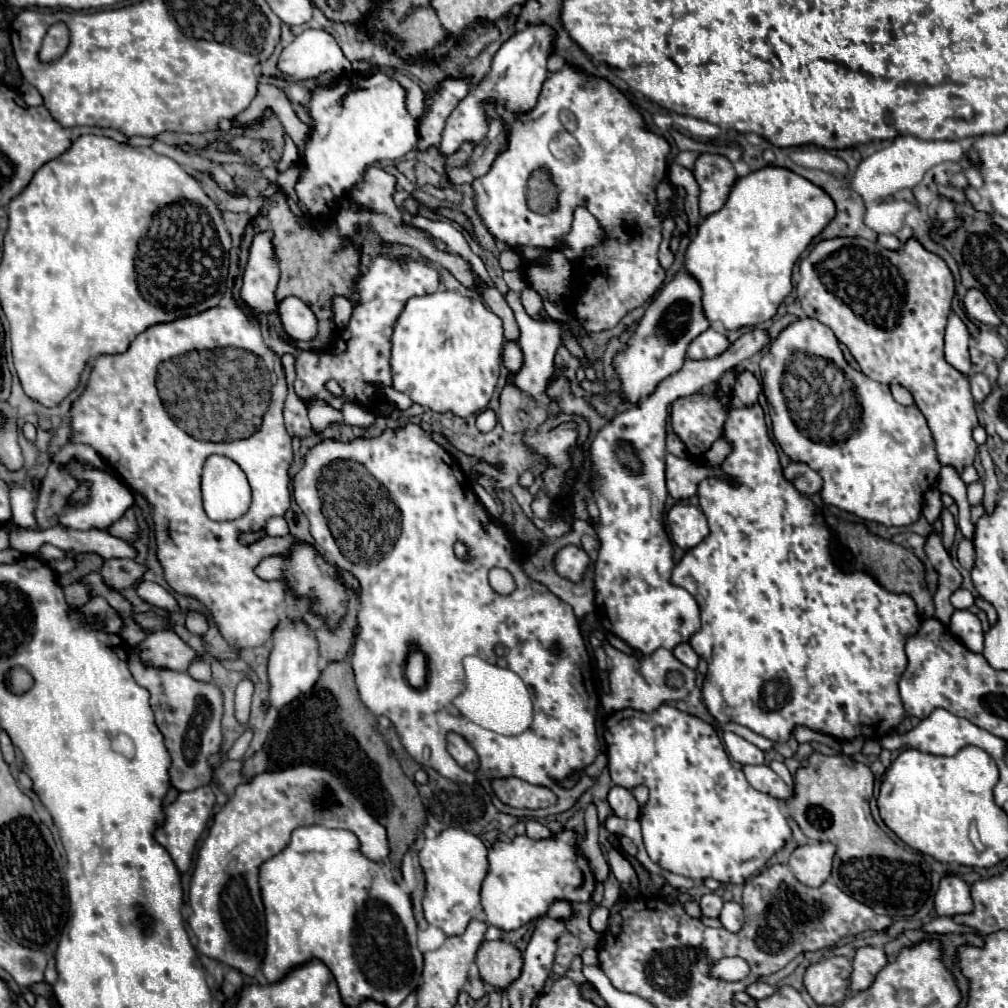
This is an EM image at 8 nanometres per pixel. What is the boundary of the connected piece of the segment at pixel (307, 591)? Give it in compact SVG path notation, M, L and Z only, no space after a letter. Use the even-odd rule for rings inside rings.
M294 543L292 551L290 551L290 559L278 559L278 557L266 557L258 567L256 567L256 575L260 575L262 579L280 579L284 577L288 583L292 583L292 591L302 595L312 595L316 597L314 603L314 611L318 611L320 615L326 617L328 625L338 623L344 615L346 615L346 603L348 603L348 591L340 585L342 579L336 575L336 569L330 567L318 553L314 547L306 545L306 543Z

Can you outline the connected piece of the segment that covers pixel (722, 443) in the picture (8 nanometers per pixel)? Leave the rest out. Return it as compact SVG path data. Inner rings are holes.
M718 439L718 443L714 443L714 447L710 449L710 459L706 459L706 465L718 467L730 451L732 451L732 445L726 439Z

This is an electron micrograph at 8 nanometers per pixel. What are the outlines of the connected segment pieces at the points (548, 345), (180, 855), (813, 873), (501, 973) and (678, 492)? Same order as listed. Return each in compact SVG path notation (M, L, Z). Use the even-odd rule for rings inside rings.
M510 291L510 293L506 295L506 299L508 299L508 305L510 305L510 307L514 309L514 313L516 313L516 321L518 321L518 325L520 325L520 349L522 349L522 353L524 353L524 367L516 373L514 383L518 383L518 387L524 389L526 393L534 395L534 397L544 405L549 416L555 417L559 411L556 407L552 406L552 401L550 401L548 395L544 393L544 387L546 387L548 377L550 377L552 371L554 371L554 355L556 355L556 349L560 347L562 325L556 323L556 321L554 321L554 323L544 323L544 321L532 319L532 317L524 311L524 307L520 305L520 297L518 297L518 293L514 293L514 291Z
M204 785L204 787L198 787L194 791L180 793L174 803L164 807L164 821L154 831L154 839L156 839L156 843L160 843L170 853L170 857L176 863L180 873L186 873L190 863L192 863L192 853L194 853L196 841L200 839L200 835L202 835L202 831L204 831L204 827L212 815L214 803L216 803L216 799L214 799L212 789L208 785Z
M808 843L792 851L788 867L800 883L820 887L830 877L834 853L836 847L832 843Z
M484 941L476 955L476 965L484 983L504 991L522 969L522 953L504 941Z
M670 453L666 455L666 487L676 501L696 495L698 483L708 475L712 475L710 467L698 467L688 459L680 459Z

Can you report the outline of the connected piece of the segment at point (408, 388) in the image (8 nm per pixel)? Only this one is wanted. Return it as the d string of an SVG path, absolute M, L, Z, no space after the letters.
M440 278L440 288L435 293L430 293L430 295L422 295L422 297L412 297L412 299L408 299L408 303L406 303L406 307L404 307L404 311L400 313L400 317L398 317L398 321L396 321L396 325L394 325L393 334L392 334L392 359L390 359L390 365L392 365L392 379L394 379L394 389L396 391L402 391L402 393L406 393L414 403L418 403L418 405L422 405L422 407L428 407L428 409L432 409L432 411L436 411L436 413L452 413L452 415L456 415L456 417L470 417L470 415L474 415L474 413L480 413L480 411L484 411L486 407L488 407L488 401L492 399L492 393L494 393L494 389L496 389L496 383L498 383L498 369L500 369L500 351L502 351L502 345L504 345L504 333L502 333L502 321L484 305L484 301L482 299L473 299L473 295L469 295L466 297L459 293L456 290L448 290L444 287L444 284L441 283Z

